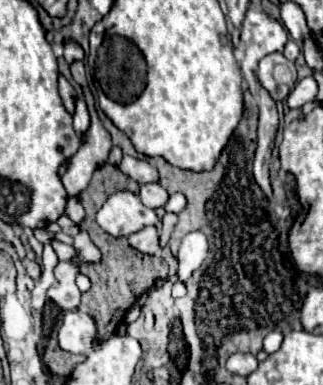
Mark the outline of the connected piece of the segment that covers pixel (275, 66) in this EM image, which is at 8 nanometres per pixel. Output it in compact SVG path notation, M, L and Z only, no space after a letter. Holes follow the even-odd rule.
M277 52L261 58L257 76L261 86L267 88L275 100L283 100L295 88L297 68L295 68L295 62L283 56L283 52ZM285 74L287 74L287 82L285 82Z

